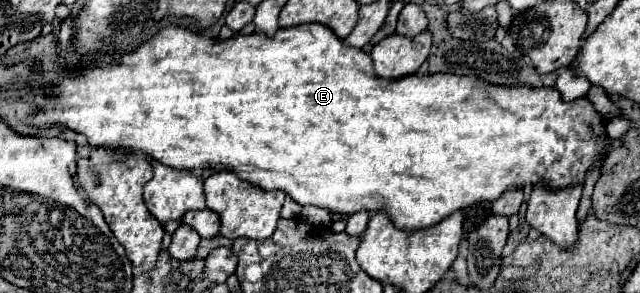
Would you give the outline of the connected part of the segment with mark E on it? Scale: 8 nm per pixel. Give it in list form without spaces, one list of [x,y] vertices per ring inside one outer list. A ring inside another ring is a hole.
[[[299,24],[291,28],[279,28],[275,36],[267,38],[261,32],[253,34],[235,34],[229,40],[213,40],[203,36],[201,32],[191,32],[183,26],[165,26],[147,40],[141,48],[119,54],[119,56],[97,56],[94,68],[86,71],[74,71],[65,77],[51,82],[51,90],[47,92],[47,104],[37,110],[37,114],[29,120],[35,128],[53,128],[67,126],[79,134],[87,136],[91,146],[101,146],[107,150],[119,150],[119,154],[145,154],[165,166],[183,168],[183,170],[233,170],[241,180],[247,180],[263,190],[283,190],[299,204],[311,204],[319,208],[327,208],[333,214],[349,216],[359,210],[379,212],[385,210],[393,218],[397,228],[403,230],[421,230],[439,224],[443,218],[453,214],[459,208],[467,208],[475,202],[493,202],[507,188],[537,184],[545,180],[549,188],[559,190],[565,186],[583,184],[583,178],[589,166],[601,158],[605,146],[619,146],[621,140],[609,140],[605,134],[605,122],[595,112],[587,98],[577,98],[575,102],[563,102],[557,88],[527,88],[527,86],[493,86],[475,76],[455,76],[455,74],[427,74],[427,76],[407,76],[395,82],[387,82],[379,78],[373,70],[373,60],[367,52],[359,48],[343,46],[343,42],[321,24]]]

